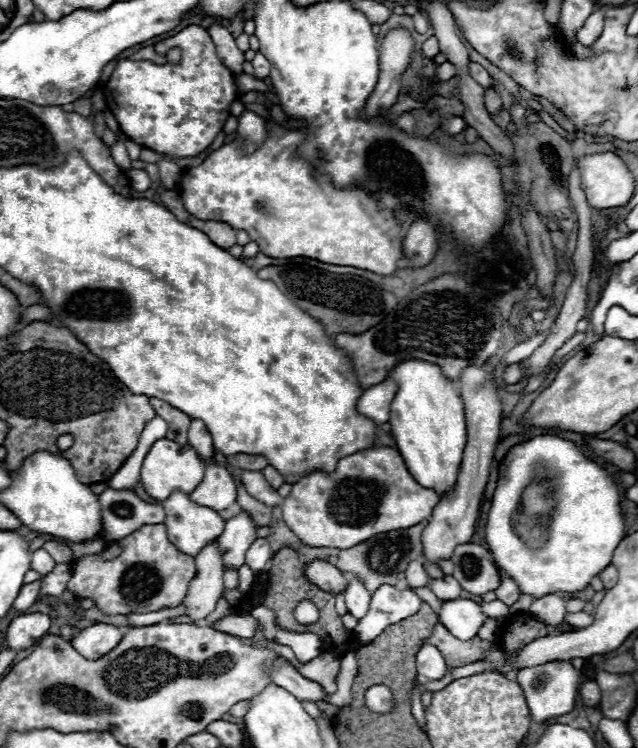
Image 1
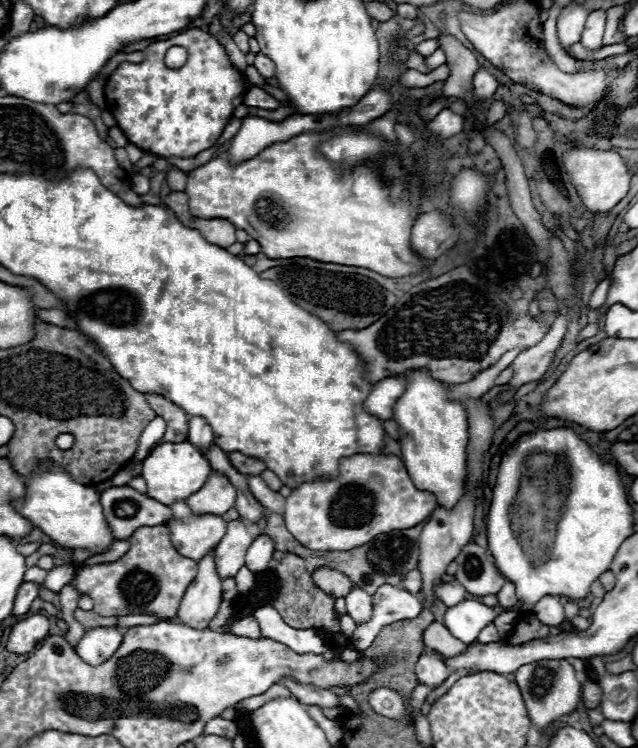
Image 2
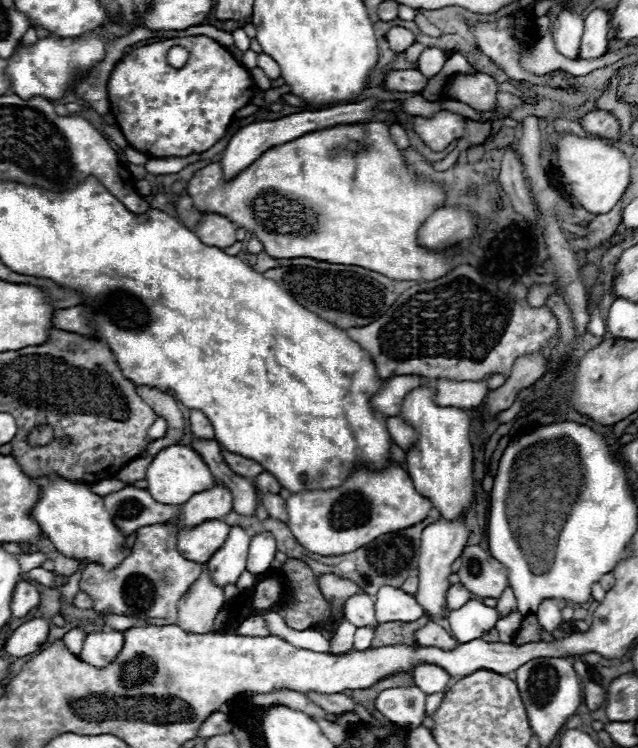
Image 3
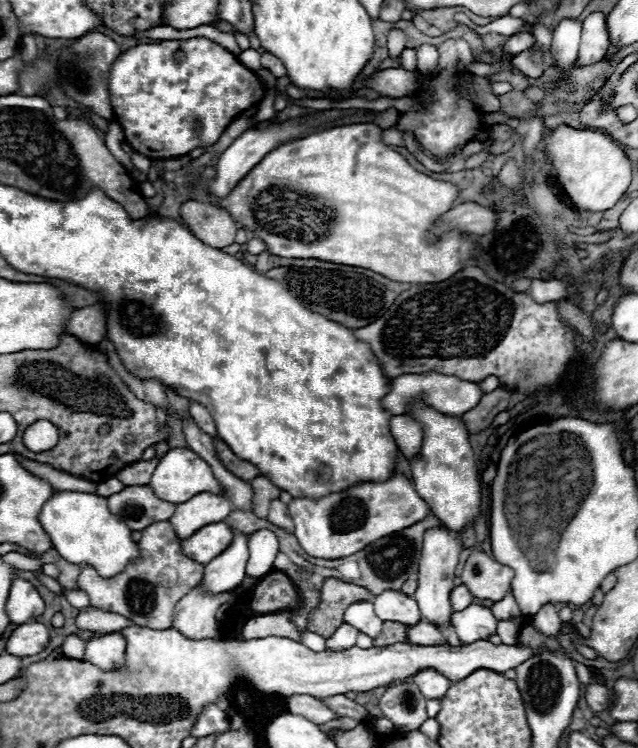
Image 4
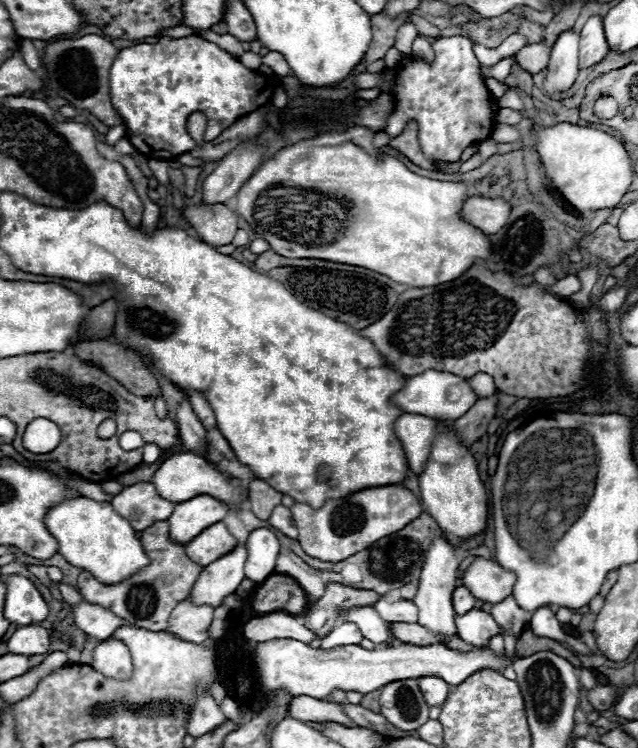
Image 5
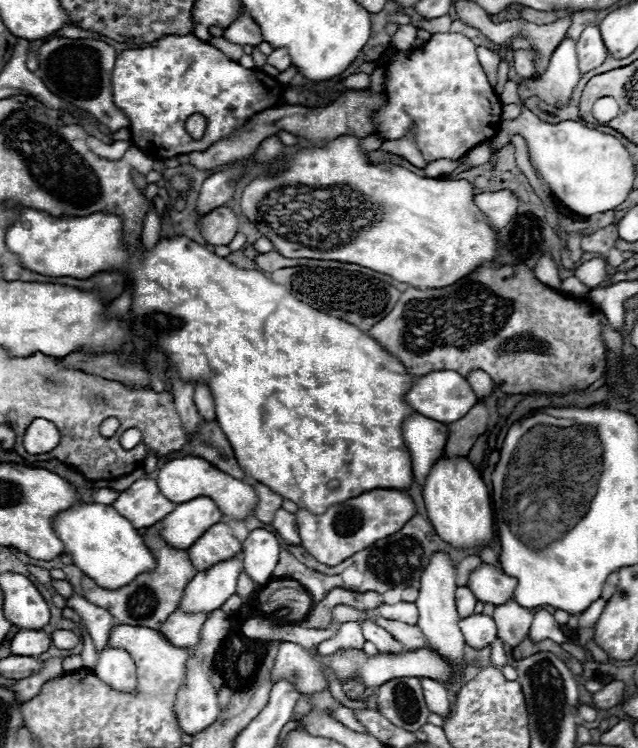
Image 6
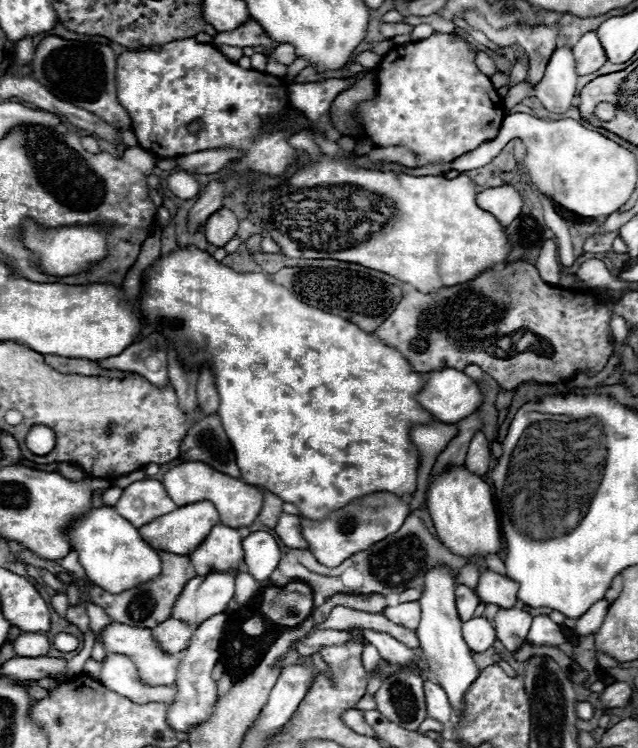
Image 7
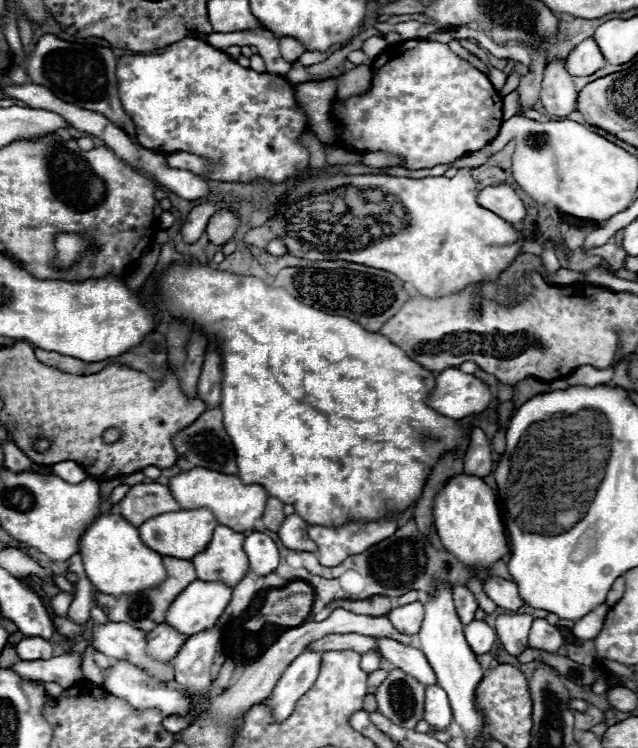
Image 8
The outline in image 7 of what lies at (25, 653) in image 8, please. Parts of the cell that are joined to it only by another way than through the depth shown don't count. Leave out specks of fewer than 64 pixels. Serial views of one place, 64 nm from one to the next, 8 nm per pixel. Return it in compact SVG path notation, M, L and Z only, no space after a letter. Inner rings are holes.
M24 632L14 640L14 652L22 654L26 658L38 658L38 656L46 656L50 648L50 640L44 634L32 634L32 632Z

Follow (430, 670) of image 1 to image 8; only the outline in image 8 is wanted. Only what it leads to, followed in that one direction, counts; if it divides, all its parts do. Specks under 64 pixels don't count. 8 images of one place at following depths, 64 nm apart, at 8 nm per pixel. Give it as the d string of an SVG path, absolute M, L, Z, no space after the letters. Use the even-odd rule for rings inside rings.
M426 686L426 708L424 708L424 720L434 726L434 730L442 732L450 720L452 710L448 704L448 696L440 686Z

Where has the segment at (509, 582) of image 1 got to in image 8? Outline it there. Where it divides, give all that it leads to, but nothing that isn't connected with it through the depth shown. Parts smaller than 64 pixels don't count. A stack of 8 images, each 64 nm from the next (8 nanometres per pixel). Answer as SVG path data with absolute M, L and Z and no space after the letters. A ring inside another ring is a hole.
M504 612L496 618L496 632L504 650L518 656L528 646L528 632L532 626L532 616L518 612Z

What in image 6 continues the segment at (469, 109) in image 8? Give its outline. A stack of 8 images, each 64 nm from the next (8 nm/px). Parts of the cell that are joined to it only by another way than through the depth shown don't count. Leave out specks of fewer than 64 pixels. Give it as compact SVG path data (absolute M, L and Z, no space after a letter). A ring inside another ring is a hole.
M432 34L432 38L422 48L408 52L398 50L386 68L386 96L386 106L374 116L376 132L384 140L398 140L412 130L426 162L434 162L440 158L460 160L480 142L494 138L500 128L500 98L488 84L488 78L478 64L476 46L462 34Z

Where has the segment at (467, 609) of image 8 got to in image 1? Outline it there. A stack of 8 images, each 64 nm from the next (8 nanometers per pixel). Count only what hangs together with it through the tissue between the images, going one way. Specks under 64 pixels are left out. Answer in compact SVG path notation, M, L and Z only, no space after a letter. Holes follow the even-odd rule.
M444 576L444 578L432 578L430 580L430 590L440 598L440 600L454 600L460 596L462 588L458 586L458 582L452 576Z

